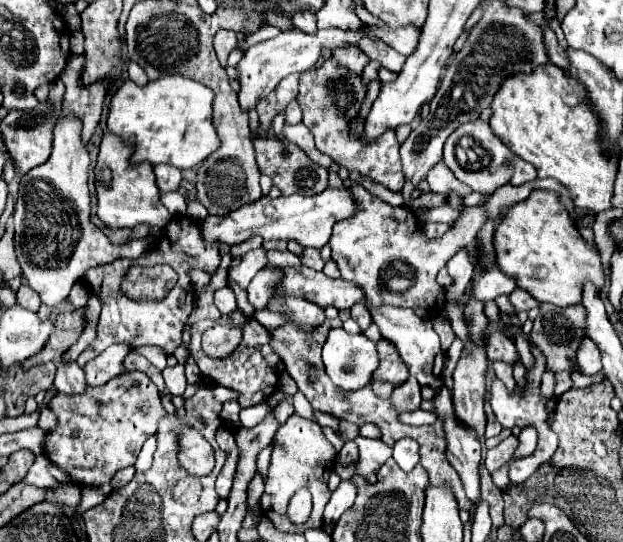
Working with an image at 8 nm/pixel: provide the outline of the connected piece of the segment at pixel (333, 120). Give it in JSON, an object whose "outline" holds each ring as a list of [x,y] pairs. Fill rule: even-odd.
{"outline":[[[329,60],[329,62],[325,62],[325,66],[321,66],[321,70],[313,72],[313,74],[305,74],[305,78],[301,78],[301,90],[299,90],[297,102],[303,110],[303,124],[315,136],[315,144],[321,152],[331,156],[335,162],[345,166],[349,172],[357,170],[363,176],[371,178],[373,182],[383,184],[391,192],[399,192],[403,188],[405,180],[401,174],[399,142],[395,140],[395,132],[391,132],[391,130],[385,132],[375,144],[369,144],[369,146],[365,146],[357,138],[353,138],[353,140],[349,138],[349,120],[359,112],[363,98],[365,98],[365,86],[361,82],[361,76],[349,74],[347,70],[337,66],[335,60]],[[343,84],[349,84],[351,94],[353,94],[353,100],[347,108],[341,108],[337,104],[337,94],[343,88]]]}

